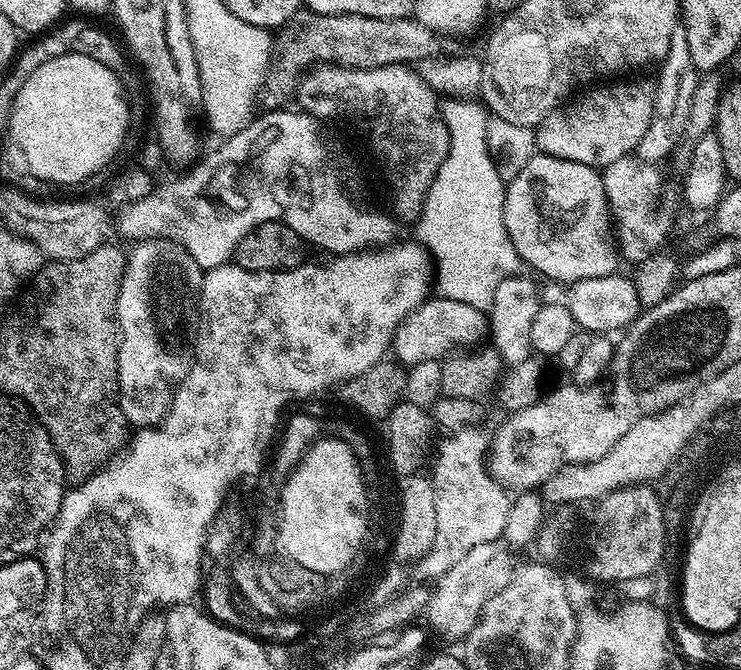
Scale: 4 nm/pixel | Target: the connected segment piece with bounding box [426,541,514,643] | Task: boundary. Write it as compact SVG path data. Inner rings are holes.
M499 541L474 546L469 554L460 558L450 570L439 577L437 585L427 595L427 598L429 597L426 604L426 618L429 622L427 622L427 625L432 630L434 628L437 634L448 642L459 643L463 641L480 619L486 602L500 593L503 588L506 588L513 578L514 564L511 564L510 557L512 557L511 551Z

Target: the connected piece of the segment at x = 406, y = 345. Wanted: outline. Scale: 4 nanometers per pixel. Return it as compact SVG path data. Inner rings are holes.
M429 298L419 304L396 328L394 356L399 363L411 366L423 360L440 360L461 350L472 350L489 339L489 317L464 302Z

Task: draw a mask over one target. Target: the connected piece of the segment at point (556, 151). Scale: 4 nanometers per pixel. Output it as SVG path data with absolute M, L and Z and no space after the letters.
M600 82L571 99L559 104L535 129L536 147L543 155L562 158L570 162L582 162L586 166L603 170L610 162L618 162L618 158L632 156L642 141L646 128L650 125L653 93L647 88L639 88L636 84L616 84L620 82Z

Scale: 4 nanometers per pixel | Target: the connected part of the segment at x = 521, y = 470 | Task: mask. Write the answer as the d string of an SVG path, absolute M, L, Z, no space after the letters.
M645 307L643 311L641 311L640 315L628 325L626 331L621 336L624 337L618 340L616 353L612 355L612 361L601 383L594 384L590 388L581 388L571 382L565 382L561 388L554 389L549 396L547 393L543 398L537 400L534 406L526 406L521 412L505 415L506 418L501 422L500 429L496 432L496 437L494 437L493 440L491 437L490 440L490 473L492 478L495 479L503 489L512 494L530 492L539 489L544 481L548 480L553 473L569 464L585 464L591 460L602 458L602 454L606 454L610 450L610 446L614 446L614 442L618 442L618 438L622 438L622 434L626 434L626 430L630 430L630 426L634 426L634 422L638 422L647 416L664 412L688 396L684 390L684 372L652 372L652 311L650 311L648 307Z

